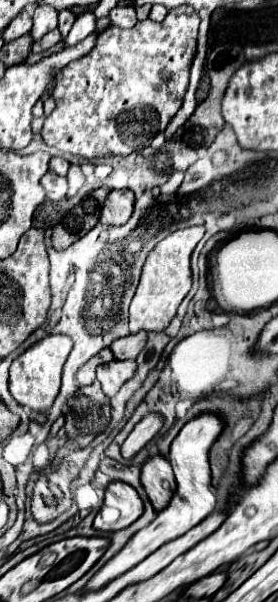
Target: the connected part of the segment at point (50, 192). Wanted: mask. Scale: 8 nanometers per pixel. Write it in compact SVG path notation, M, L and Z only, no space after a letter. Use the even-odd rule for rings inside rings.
M48 171L48 173L42 177L40 183L42 183L42 187L44 187L44 191L46 191L46 197L48 197L50 201L60 201L60 199L66 197L66 191L68 191L66 177L60 177L60 175Z

